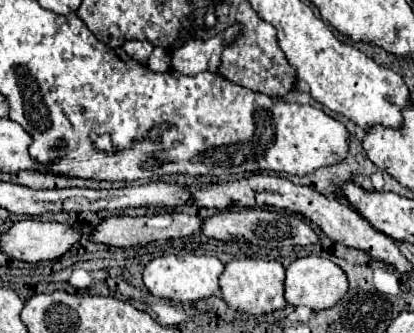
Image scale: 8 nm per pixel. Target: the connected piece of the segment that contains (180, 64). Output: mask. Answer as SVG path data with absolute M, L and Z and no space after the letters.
M238 25L226 29L224 33L210 37L208 41L190 39L184 47L172 53L172 67L182 75L198 75L202 71L216 71L220 65L220 53L226 45L226 39L238 33Z

